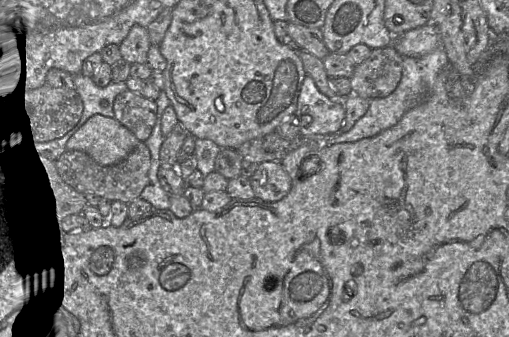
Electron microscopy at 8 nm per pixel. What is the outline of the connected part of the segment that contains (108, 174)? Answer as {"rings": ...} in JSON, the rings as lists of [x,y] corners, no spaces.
{"rings":[[[139,142],[124,160],[110,166],[97,164],[84,152],[68,150],[49,162],[50,169],[74,190],[80,193],[94,194],[104,200],[129,204],[140,197],[148,183],[151,154],[145,143]]]}

